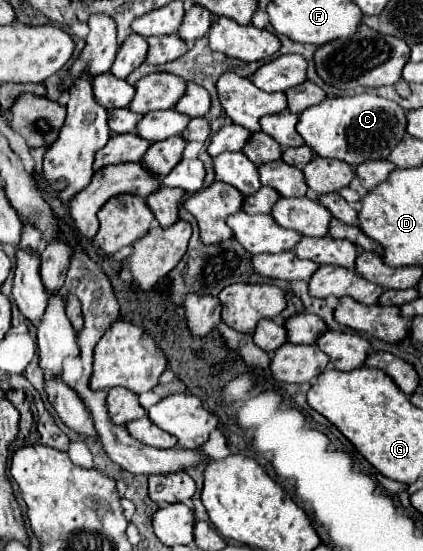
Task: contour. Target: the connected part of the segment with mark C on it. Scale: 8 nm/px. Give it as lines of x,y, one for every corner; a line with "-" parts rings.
361,93
353,97
325,99
319,105
305,109
299,115
295,129
315,155
347,161
351,167
355,167
363,161
385,159
391,149
405,139
405,125
405,111
397,103
371,93

